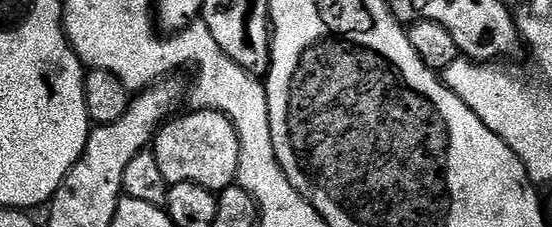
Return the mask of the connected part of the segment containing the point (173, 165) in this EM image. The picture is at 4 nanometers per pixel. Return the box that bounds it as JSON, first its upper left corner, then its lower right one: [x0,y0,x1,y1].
[151,108,241,194]

